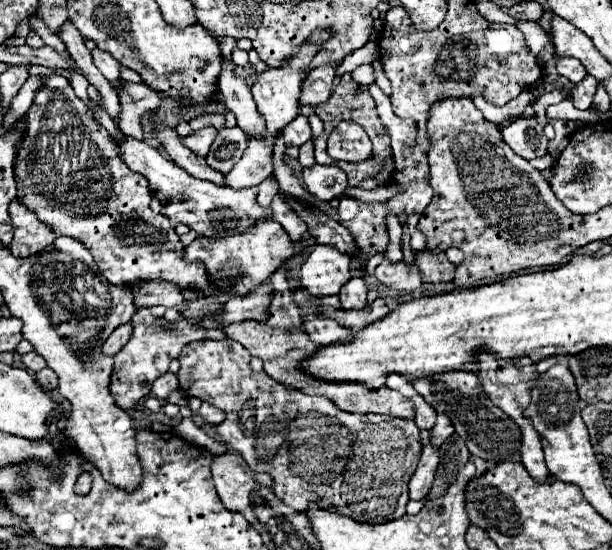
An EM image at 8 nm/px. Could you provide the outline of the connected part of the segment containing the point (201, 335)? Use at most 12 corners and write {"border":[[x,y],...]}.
{"border":[[148,309],[114,355],[110,391],[134,409],[186,343],[226,339],[220,329],[172,323]]}

